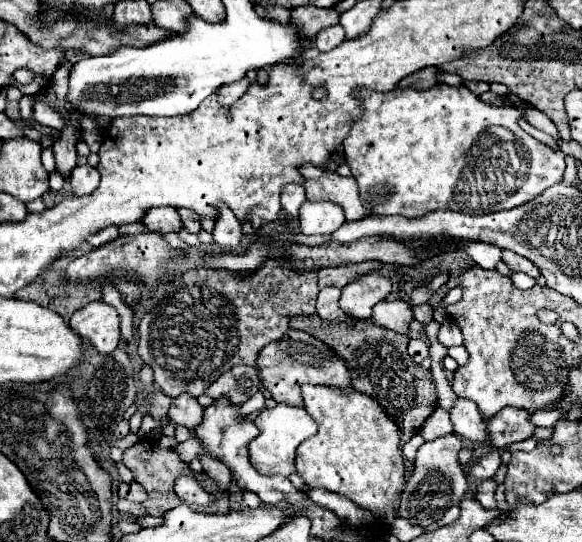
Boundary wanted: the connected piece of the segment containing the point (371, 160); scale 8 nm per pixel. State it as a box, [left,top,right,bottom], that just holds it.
[343,83,565,217]

